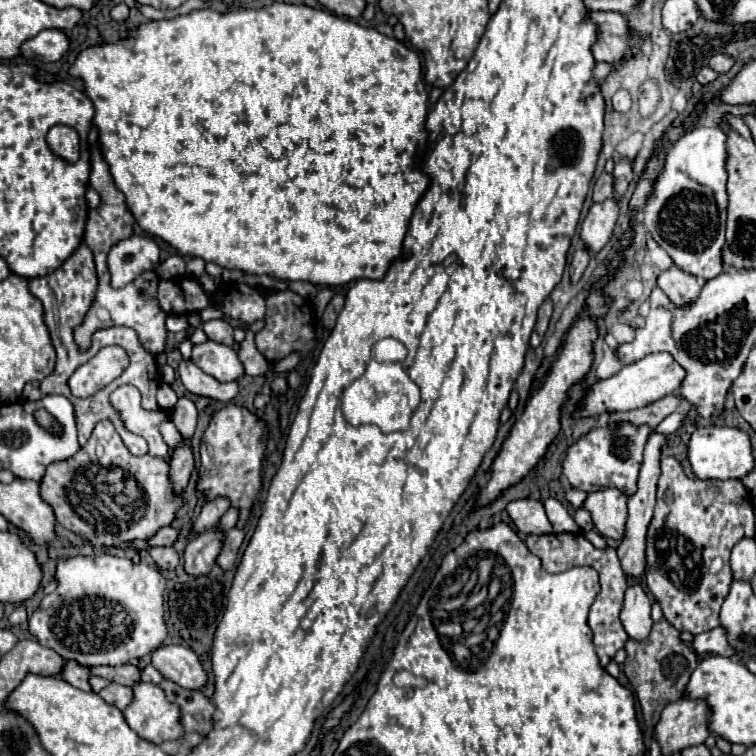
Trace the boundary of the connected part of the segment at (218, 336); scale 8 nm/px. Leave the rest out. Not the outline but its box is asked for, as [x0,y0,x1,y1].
[203,320,233,346]

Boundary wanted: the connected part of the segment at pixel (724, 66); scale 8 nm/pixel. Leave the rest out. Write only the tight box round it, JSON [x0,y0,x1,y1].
[709,54,735,74]

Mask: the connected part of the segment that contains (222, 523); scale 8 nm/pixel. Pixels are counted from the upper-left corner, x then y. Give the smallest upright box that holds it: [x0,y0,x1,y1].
[218,507,239,531]

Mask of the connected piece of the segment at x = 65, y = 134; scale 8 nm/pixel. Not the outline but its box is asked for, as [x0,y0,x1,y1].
[47,126,77,162]

